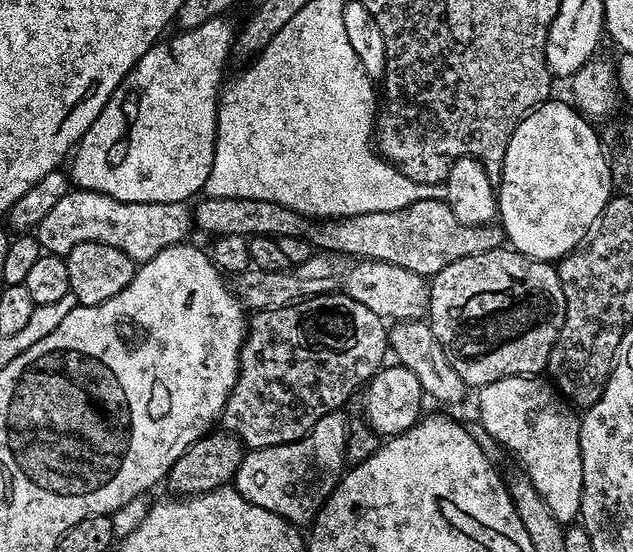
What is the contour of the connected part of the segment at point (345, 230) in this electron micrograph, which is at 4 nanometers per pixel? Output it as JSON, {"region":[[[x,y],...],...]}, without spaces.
{"region":[[[206,196],[193,205],[192,222],[197,229],[199,227],[211,236],[273,236],[279,239],[306,235],[315,244],[315,249],[341,254],[346,258],[365,258],[404,266],[404,270],[412,270],[427,278],[434,277],[444,270],[444,266],[452,266],[452,262],[460,258],[484,254],[504,244],[504,233],[497,223],[468,226],[452,214],[445,200],[412,202],[412,206],[404,210],[356,214],[347,216],[345,220],[322,218],[317,222],[308,222],[307,217],[292,211],[290,207],[268,202],[267,199]]]}

